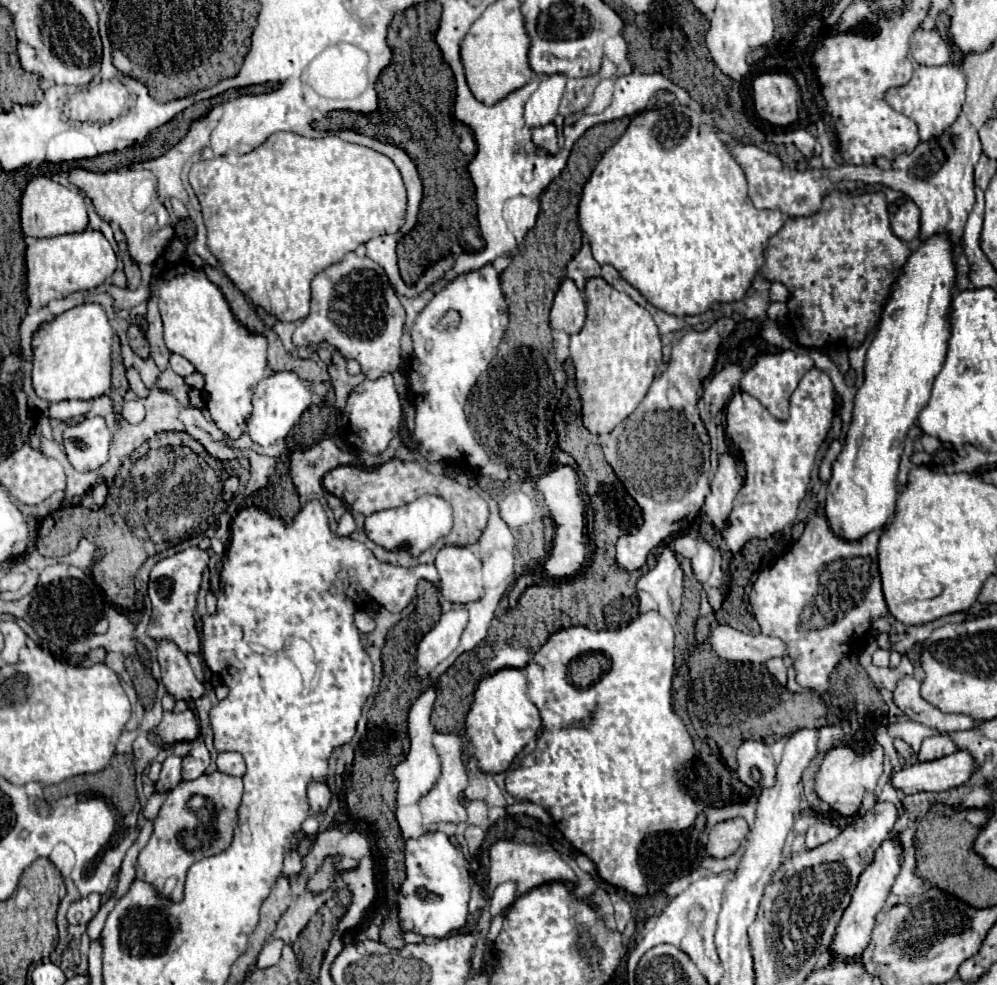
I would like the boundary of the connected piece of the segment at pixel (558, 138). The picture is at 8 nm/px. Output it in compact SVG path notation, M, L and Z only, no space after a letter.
M548 124L532 130L532 142L548 154L558 154L564 145L564 137L554 124Z

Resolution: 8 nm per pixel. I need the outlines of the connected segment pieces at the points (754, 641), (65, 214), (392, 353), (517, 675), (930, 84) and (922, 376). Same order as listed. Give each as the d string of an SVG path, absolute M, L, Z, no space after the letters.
M716 626L710 636L716 654L730 662L766 662L786 656L786 644L780 638L764 634L744 634L730 626Z
M44 176L34 178L26 186L20 202L20 216L22 216L22 232L24 236L30 238L50 238L50 236L60 236L70 232L84 232L88 226L84 198L78 192L72 192L66 186L56 184Z
M354 252L346 254L338 264L332 264L312 278L312 304L306 320L296 328L292 342L296 346L318 346L328 342L346 360L354 358L362 366L362 374L370 380L380 378L384 372L394 372L400 366L400 336L404 330L406 312L386 276L386 272L370 258L360 258Z
M504 668L484 678L476 692L472 708L466 716L466 736L474 748L474 758L480 772L500 774L506 772L516 754L538 736L542 720L536 706L526 696L526 672L520 668Z
M952 64L934 68L918 66L914 70L912 80L900 88L890 88L888 92L884 92L884 100L888 100L888 104L892 104L896 112L914 120L920 132L920 140L926 142L940 136L946 128L954 124L964 104L964 90L966 90L966 80L964 80L964 70L960 66Z
M936 234L922 242L920 248L908 258L898 282L892 288L890 300L884 306L880 328L866 354L866 380L856 392L854 418L846 434L846 444L836 458L836 464L832 464L832 478L828 482L826 518L832 532L844 540L860 540L868 532L886 526L894 514L896 478L900 456L904 452L904 440L910 426L916 422L918 412L928 402L932 382L946 360L946 346L950 336L950 322L946 316L950 310L954 282L956 268L952 262L952 242L948 236Z

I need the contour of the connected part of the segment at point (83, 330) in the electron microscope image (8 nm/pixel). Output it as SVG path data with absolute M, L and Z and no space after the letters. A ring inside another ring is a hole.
M86 302L66 310L34 336L34 392L46 402L92 400L106 394L110 390L110 346L112 326L100 304Z

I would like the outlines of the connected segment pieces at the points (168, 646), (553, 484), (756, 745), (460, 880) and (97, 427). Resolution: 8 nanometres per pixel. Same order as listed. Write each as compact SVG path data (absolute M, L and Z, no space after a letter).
M160 642L158 644L158 662L162 668L162 684L174 700L194 702L206 694L206 686L196 680L186 654L182 654L176 644Z
M560 466L554 470L548 470L544 476L536 478L536 488L544 496L549 515L555 526L554 540L552 540L552 550L548 558L544 560L544 574L559 580L560 578L570 578L578 573L584 566L586 558L586 537L585 531L585 503L580 496L580 482L576 472L570 466Z
M744 740L736 752L738 758L738 778L760 792L770 788L776 780L776 762L772 758L770 748L758 740Z
M436 830L416 840L406 840L406 880L398 892L398 918L402 932L416 932L430 938L444 938L466 924L470 892L474 886L472 868L460 848Z
M100 416L86 418L84 422L66 426L64 430L64 450L70 464L80 472L100 468L108 460L110 442L112 432Z

